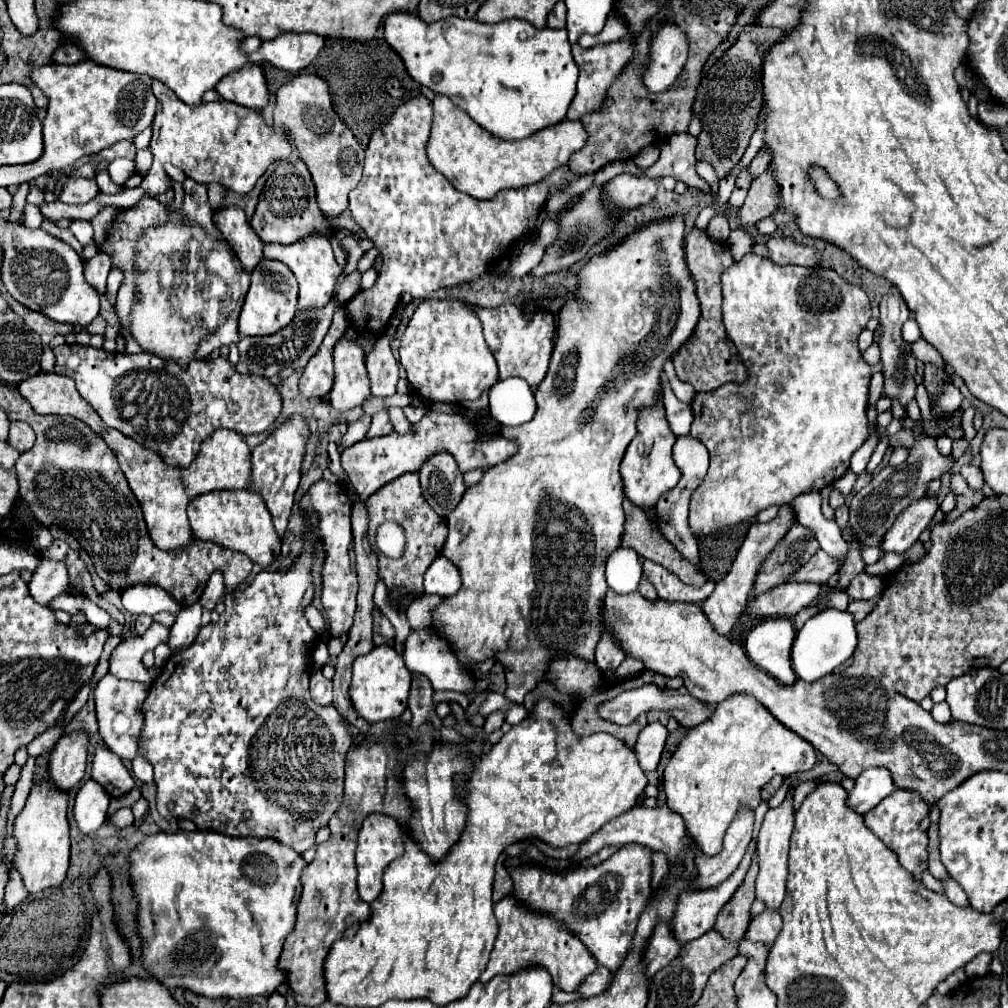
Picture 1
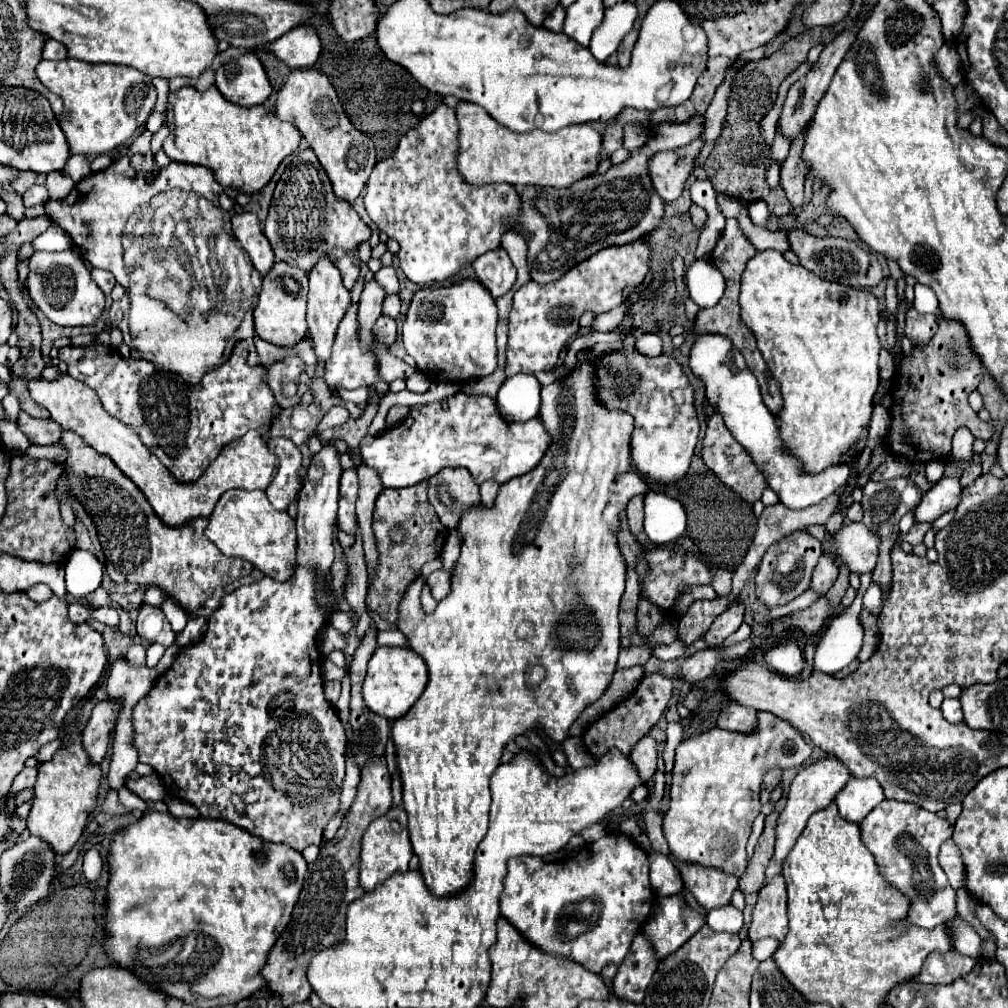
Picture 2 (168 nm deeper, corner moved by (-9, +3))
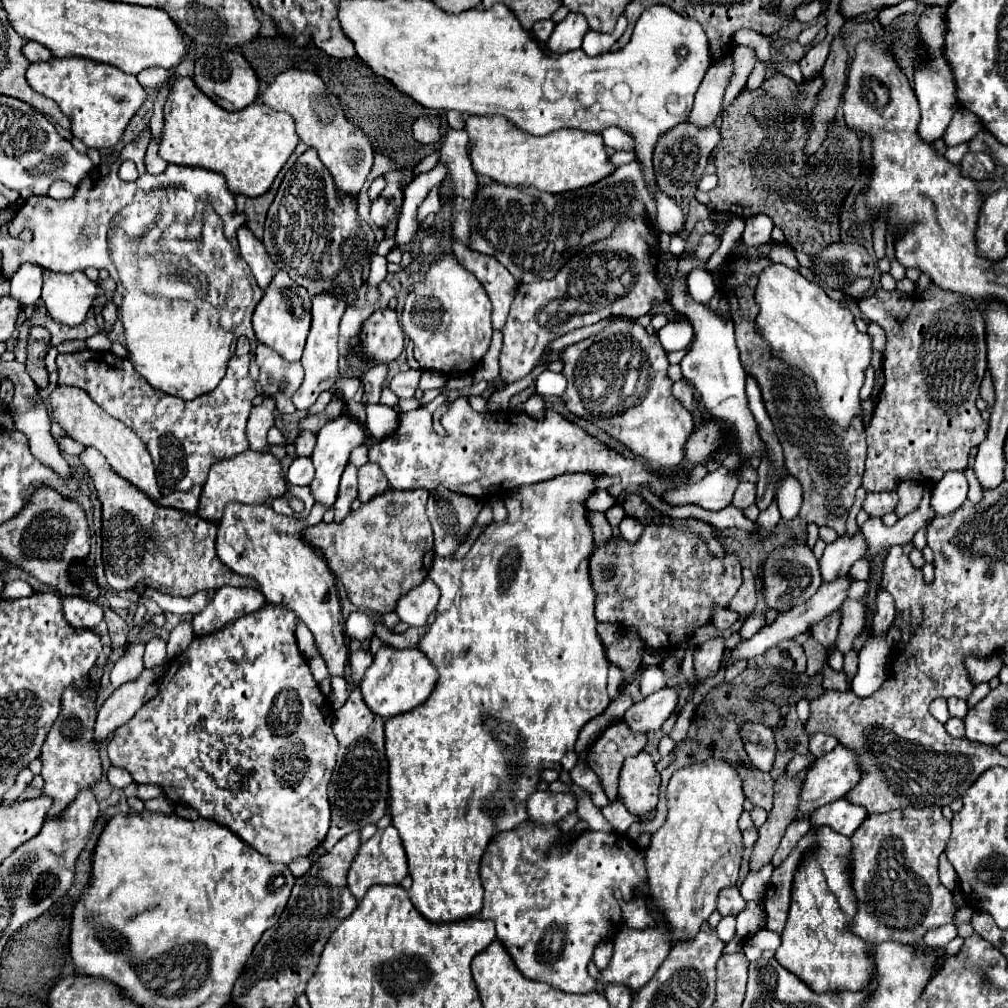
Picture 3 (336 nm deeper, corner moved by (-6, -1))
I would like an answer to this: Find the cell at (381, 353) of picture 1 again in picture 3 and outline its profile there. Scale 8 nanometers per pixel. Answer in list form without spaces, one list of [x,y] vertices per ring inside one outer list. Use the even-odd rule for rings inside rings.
[[[420,369],[402,371],[390,381],[390,389],[398,399],[414,399],[414,393],[418,389],[418,377],[420,377]]]

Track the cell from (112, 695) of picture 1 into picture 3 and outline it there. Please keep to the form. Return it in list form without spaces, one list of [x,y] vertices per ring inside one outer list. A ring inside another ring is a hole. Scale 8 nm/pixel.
[[[136,643],[114,663],[112,673],[110,673],[110,681],[114,689],[140,677],[140,673],[144,671],[142,655],[144,655],[144,643]]]

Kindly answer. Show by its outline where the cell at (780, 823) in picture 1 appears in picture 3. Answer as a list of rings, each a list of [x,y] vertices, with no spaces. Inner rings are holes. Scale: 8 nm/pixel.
[[[836,745],[830,753],[814,759],[814,763],[804,771],[800,803],[798,803],[798,811],[796,811],[796,817],[792,823],[798,823],[802,819],[810,819],[818,807],[826,805],[838,797],[844,797],[858,781],[860,781],[860,771],[858,771],[858,765],[854,761],[852,751],[846,749],[844,745]]]

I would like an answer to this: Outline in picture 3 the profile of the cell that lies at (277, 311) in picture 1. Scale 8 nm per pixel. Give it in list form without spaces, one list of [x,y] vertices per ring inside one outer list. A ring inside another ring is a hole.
[[[278,271],[264,291],[264,297],[260,299],[254,315],[252,315],[252,325],[256,331],[256,339],[264,343],[266,347],[274,349],[280,357],[286,361],[300,361],[306,335],[310,329],[310,295],[304,287],[294,283],[286,271]]]

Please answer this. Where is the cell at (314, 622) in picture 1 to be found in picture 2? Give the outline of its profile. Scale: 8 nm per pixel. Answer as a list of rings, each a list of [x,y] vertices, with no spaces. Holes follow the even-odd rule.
[[[335,611],[329,625],[335,627],[337,631],[341,631],[341,633],[349,633],[355,627],[355,621],[353,621],[353,615],[343,613],[343,611]]]

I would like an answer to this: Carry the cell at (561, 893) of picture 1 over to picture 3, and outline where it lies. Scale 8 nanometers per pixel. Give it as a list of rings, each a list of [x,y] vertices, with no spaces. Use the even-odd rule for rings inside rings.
[[[522,823],[518,829],[502,833],[502,837],[496,837],[488,845],[480,867],[484,887],[480,917],[496,923],[498,939],[526,977],[546,981],[568,993],[590,993],[594,991],[596,981],[588,973],[588,963],[592,961],[594,949],[602,941],[614,941],[624,927],[622,903],[630,903],[636,887],[646,881],[646,859],[644,851],[638,849],[628,835],[620,833],[584,831],[562,849],[554,849],[556,837],[558,829],[530,829],[530,825]],[[554,923],[562,925],[566,931],[562,951],[554,951]]]

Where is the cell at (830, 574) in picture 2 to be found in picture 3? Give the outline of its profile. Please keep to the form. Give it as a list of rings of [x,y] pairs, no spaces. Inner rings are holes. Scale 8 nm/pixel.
[[[854,535],[852,539],[838,537],[838,541],[826,545],[824,555],[818,561],[822,581],[830,583],[840,577],[846,577],[852,563],[856,563],[860,557],[862,557],[862,537],[858,535]]]

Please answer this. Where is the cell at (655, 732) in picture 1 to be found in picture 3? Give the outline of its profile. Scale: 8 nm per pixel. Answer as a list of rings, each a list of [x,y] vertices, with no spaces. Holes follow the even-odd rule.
[[[640,751],[638,755],[628,757],[624,761],[624,767],[620,771],[618,795],[622,797],[630,813],[642,817],[648,811],[656,809],[658,787],[660,773],[656,771],[654,761],[646,751]]]

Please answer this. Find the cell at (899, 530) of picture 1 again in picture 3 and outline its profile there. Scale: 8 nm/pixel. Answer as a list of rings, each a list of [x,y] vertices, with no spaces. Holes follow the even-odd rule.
[[[962,471],[946,473],[946,477],[942,477],[932,489],[930,507],[938,517],[946,517],[966,501],[966,495],[968,495],[966,475]]]

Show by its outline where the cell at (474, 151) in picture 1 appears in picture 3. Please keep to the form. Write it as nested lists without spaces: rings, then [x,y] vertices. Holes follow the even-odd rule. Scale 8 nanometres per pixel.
[[[470,115],[466,119],[466,131],[470,137],[470,161],[478,175],[490,177],[508,187],[532,185],[548,193],[564,193],[570,189],[580,189],[600,181],[614,171],[610,163],[602,135],[586,133],[580,129],[560,129],[542,137],[534,137],[518,131],[504,117],[478,117]]]

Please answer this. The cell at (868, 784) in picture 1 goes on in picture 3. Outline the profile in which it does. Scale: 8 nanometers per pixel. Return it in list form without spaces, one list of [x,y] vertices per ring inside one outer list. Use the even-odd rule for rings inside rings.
[[[846,797],[832,801],[828,805],[824,805],[822,809],[818,809],[818,813],[814,813],[814,825],[828,825],[834,831],[838,831],[840,835],[850,837],[866,819],[868,811],[862,805],[854,805],[852,801],[848,801]]]

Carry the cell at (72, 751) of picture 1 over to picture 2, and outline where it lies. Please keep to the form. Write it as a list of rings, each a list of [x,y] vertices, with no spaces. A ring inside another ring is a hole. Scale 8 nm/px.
[[[107,697],[95,705],[91,719],[85,725],[83,745],[85,745],[85,751],[89,751],[89,757],[97,763],[101,763],[101,759],[107,753],[109,737],[115,729],[119,709],[121,709],[121,701]]]

